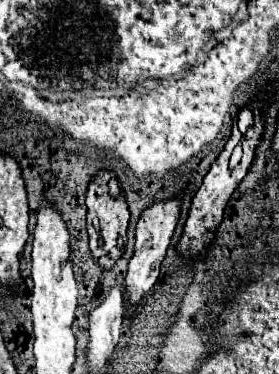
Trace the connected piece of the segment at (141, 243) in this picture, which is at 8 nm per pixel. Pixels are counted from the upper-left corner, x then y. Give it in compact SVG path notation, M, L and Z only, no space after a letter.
M170 199L164 203L154 203L150 205L138 225L136 225L136 247L134 247L134 257L128 263L128 273L126 273L126 301L130 303L126 307L126 311L136 311L144 299L144 295L152 289L152 285L158 279L158 271L160 271L160 263L166 255L166 249L170 245L170 237L174 233L176 221L180 215L180 201L178 199Z

